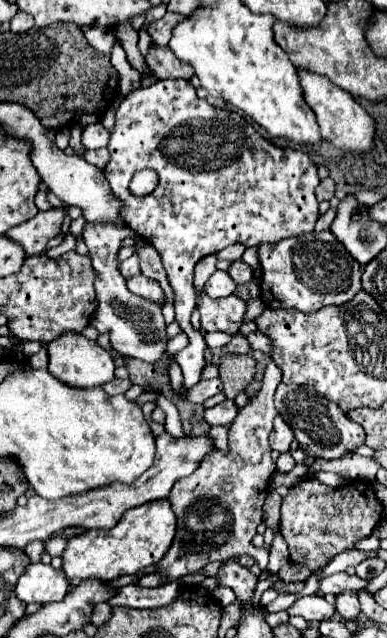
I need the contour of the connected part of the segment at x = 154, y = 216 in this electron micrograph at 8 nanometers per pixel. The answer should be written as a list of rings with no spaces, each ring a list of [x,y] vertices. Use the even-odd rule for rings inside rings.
[[[157,80],[155,84],[147,86],[147,88],[139,88],[135,92],[131,92],[127,98],[123,98],[123,102],[119,104],[117,112],[115,112],[115,126],[113,126],[113,132],[111,132],[111,140],[109,140],[109,152],[111,152],[111,160],[109,164],[105,166],[105,178],[113,190],[113,194],[129,208],[133,208],[133,232],[137,232],[137,236],[141,236],[147,244],[151,244],[159,256],[161,256],[161,262],[163,262],[163,268],[167,272],[167,280],[175,292],[175,314],[177,314],[177,324],[181,326],[181,330],[189,336],[189,344],[185,350],[181,350],[175,360],[177,364],[181,366],[183,370],[183,376],[185,376],[185,386],[191,388],[193,384],[197,384],[201,378],[201,370],[205,366],[205,340],[203,340],[203,334],[199,330],[195,330],[191,326],[191,312],[195,308],[195,288],[193,288],[193,268],[195,264],[203,258],[203,256],[209,256],[209,254],[215,254],[231,244],[243,244],[245,248],[251,248],[251,246],[259,246],[263,242],[277,242],[277,240],[283,240],[283,238],[291,238],[291,236],[299,236],[299,234],[307,234],[307,232],[313,232],[313,226],[319,218],[319,202],[315,198],[315,186],[319,184],[319,176],[317,176],[317,164],[311,160],[311,156],[303,150],[295,150],[295,148],[279,148],[271,142],[267,142],[239,112],[231,112],[227,108],[217,108],[217,106],[211,106],[207,100],[201,100],[197,98],[195,94],[195,88],[187,82],[187,80]],[[143,168],[151,168],[151,170],[157,170],[159,174],[159,186],[157,190],[153,190],[149,196],[133,196],[129,192],[129,182],[133,178],[133,174],[137,170],[143,170]]]

